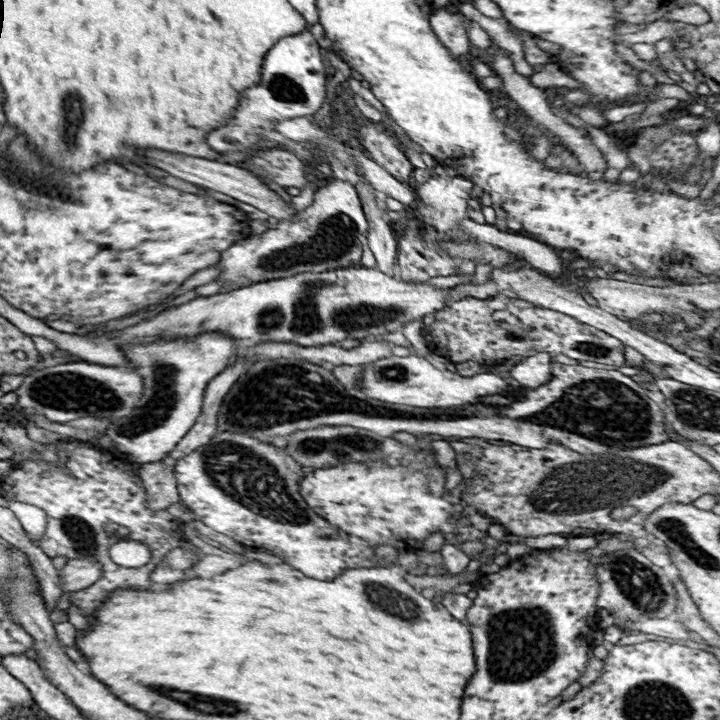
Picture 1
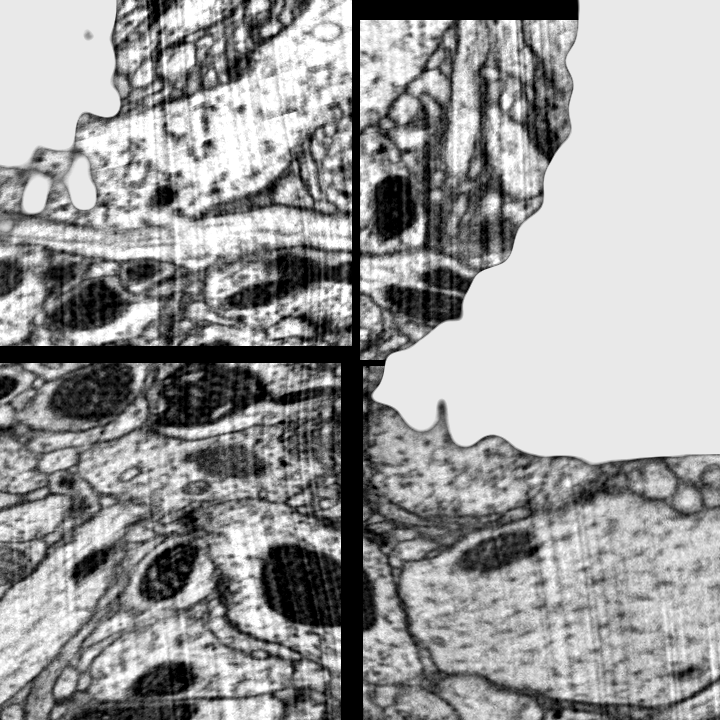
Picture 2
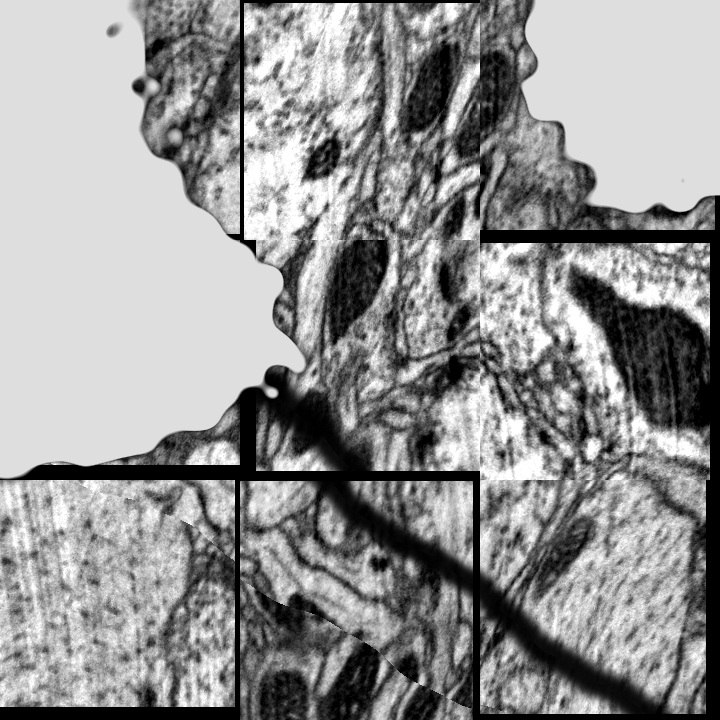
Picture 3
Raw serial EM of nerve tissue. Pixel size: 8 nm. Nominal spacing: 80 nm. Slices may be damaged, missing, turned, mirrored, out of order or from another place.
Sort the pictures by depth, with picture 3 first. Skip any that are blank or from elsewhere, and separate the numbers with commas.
3, 2, 1

